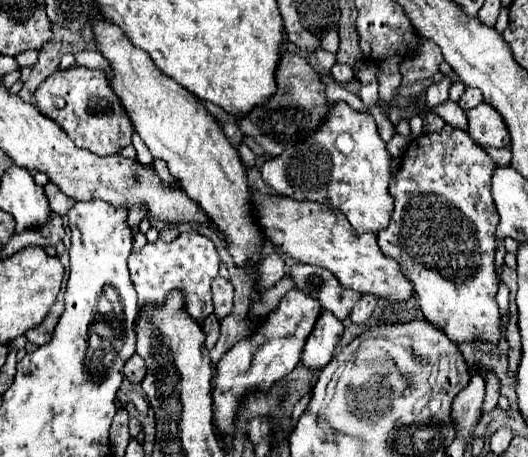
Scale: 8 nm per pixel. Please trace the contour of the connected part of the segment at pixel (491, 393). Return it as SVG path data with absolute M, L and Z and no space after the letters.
M492 370L486 372L484 380L486 380L486 400L484 400L482 408L484 408L484 412L488 412L488 410L496 408L496 404L498 404L498 399L500 398L500 380L496 378L496 374Z

